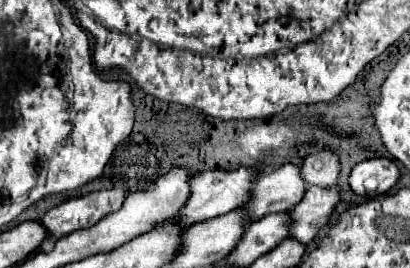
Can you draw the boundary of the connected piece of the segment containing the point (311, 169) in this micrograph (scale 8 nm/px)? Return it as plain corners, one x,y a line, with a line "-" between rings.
322,150
318,154
304,158
304,162
300,164
300,174
304,182
310,186
320,186
320,188
334,186
340,174
340,162
336,152

